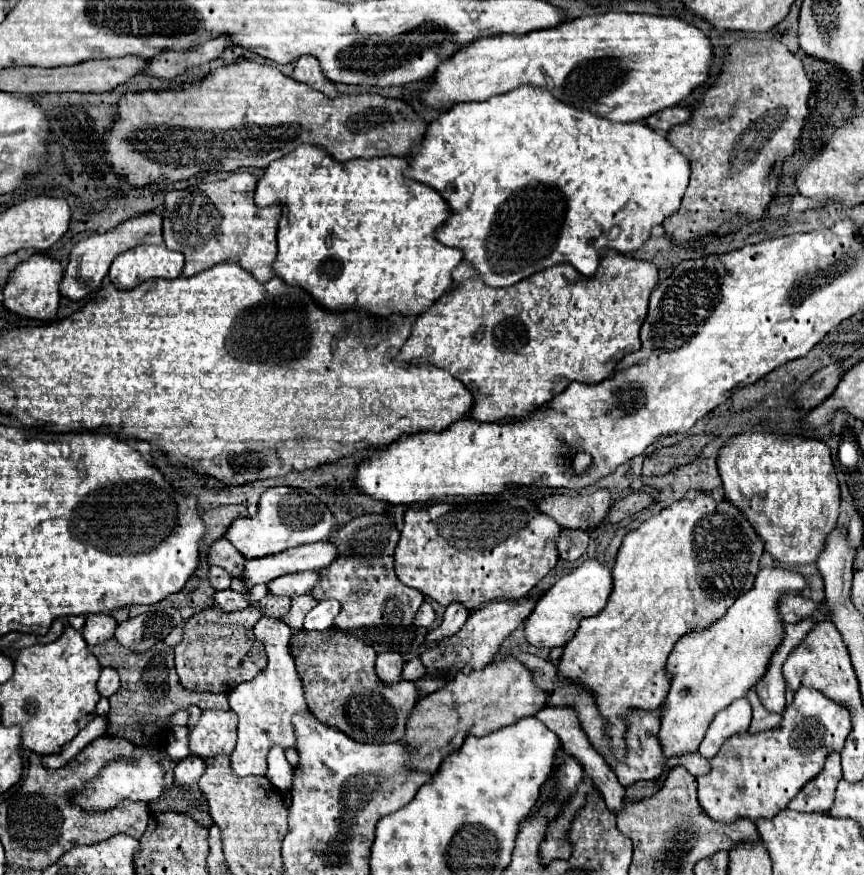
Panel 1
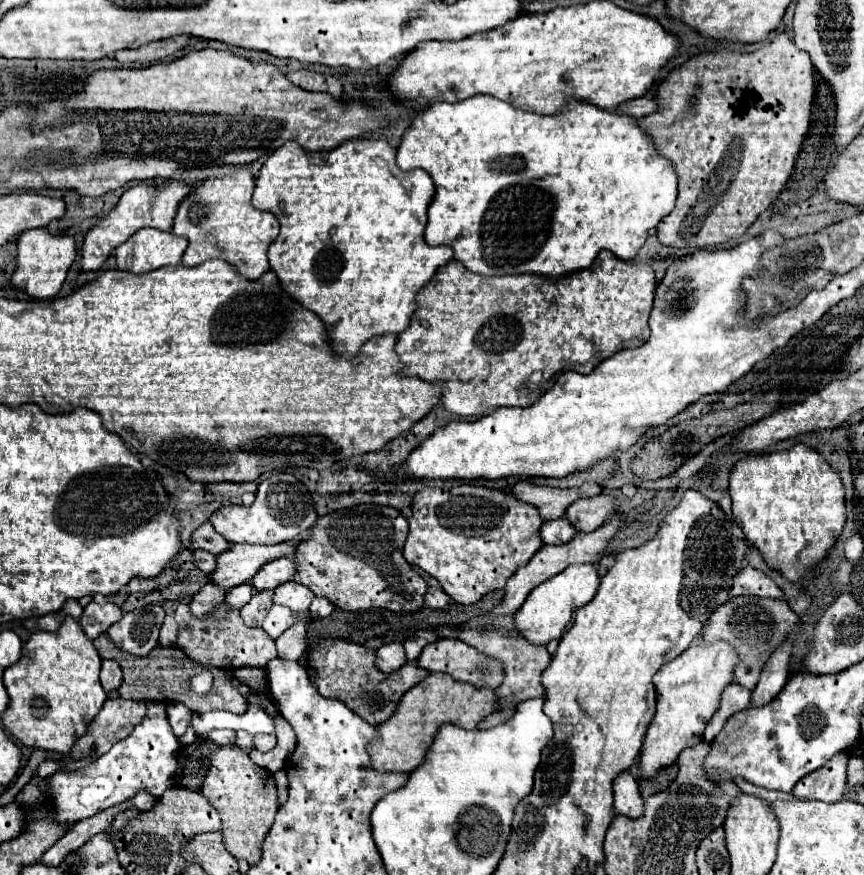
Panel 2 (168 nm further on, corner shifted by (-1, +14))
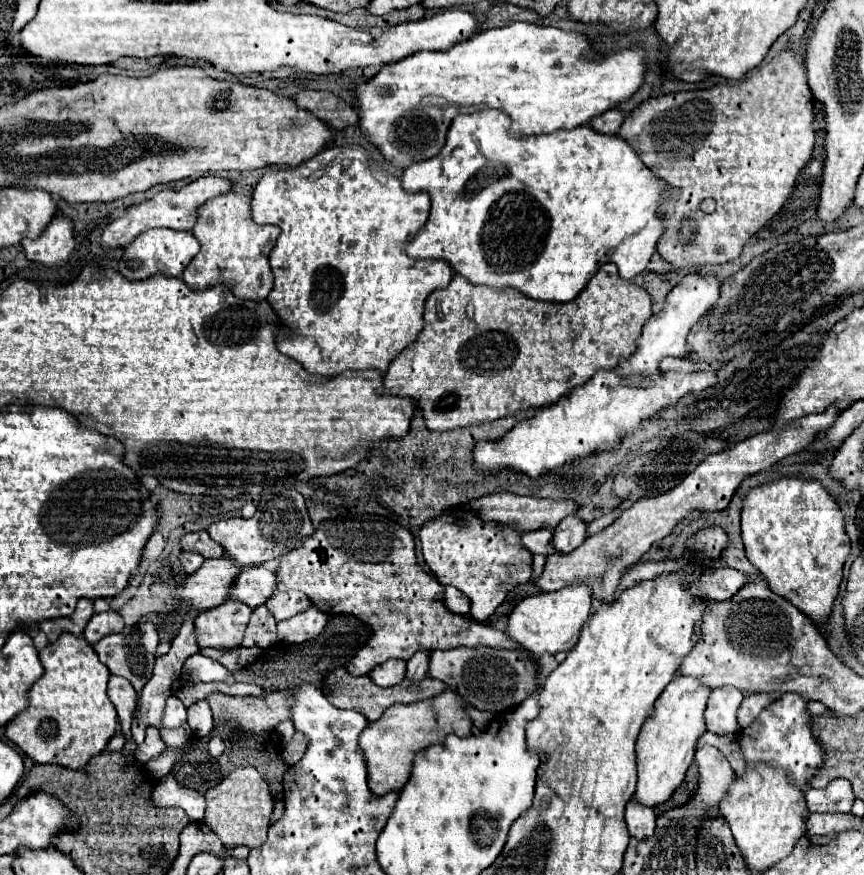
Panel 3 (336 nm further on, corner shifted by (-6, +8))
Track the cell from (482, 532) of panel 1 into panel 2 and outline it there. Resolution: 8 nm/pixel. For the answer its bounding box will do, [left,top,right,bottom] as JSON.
[404,485,544,605]

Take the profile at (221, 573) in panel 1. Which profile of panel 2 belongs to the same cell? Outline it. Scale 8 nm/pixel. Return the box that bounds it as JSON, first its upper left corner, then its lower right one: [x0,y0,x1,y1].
[192,551,216,575]

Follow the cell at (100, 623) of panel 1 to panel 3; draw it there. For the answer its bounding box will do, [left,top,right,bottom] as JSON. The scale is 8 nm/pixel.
[83,611,125,643]

